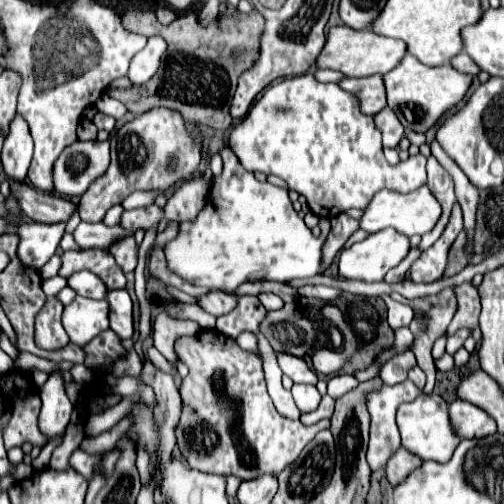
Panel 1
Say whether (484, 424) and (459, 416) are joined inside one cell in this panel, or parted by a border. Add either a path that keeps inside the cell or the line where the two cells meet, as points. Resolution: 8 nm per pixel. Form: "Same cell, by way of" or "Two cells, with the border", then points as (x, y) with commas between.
Same cell, by way of (471, 417)

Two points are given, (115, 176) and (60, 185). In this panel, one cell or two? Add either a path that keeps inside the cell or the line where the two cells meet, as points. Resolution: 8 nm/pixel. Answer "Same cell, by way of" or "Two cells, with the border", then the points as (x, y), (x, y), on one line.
Two cells, with the border (77, 200), (86, 192), (86, 189), (88, 189), (88, 187), (98, 177), (100, 177), (100, 175), (103, 175), (108, 170), (111, 159), (109, 141)

